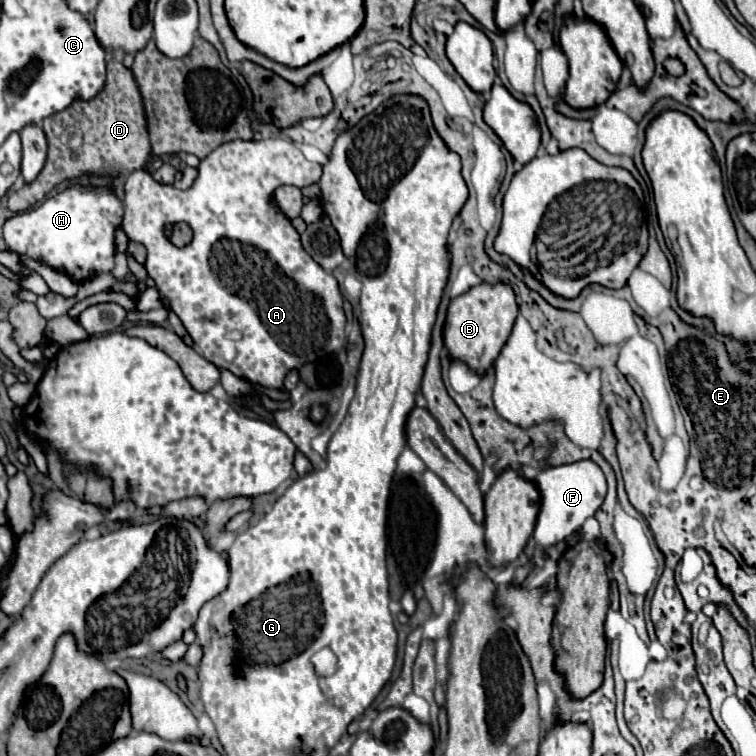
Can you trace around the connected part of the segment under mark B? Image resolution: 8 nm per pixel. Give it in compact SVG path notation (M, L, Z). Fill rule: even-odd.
M479 284L457 296L449 304L443 326L443 342L449 350L449 356L465 362L473 372L485 374L507 342L517 314L519 310L515 304L515 294L509 284Z

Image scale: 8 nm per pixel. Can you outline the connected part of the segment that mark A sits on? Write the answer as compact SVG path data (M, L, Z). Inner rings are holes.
M271 138L221 144L201 160L199 176L189 190L159 184L147 170L131 172L125 182L123 230L129 240L141 242L147 248L147 274L165 296L169 310L181 318L205 360L213 362L219 370L229 370L263 388L285 390L283 380L293 368L315 362L325 352L339 354L347 348L347 320L339 282L303 250L291 220L273 202L273 190L277 186L291 184L302 189L315 184L319 178L321 166L309 162L295 142ZM167 222L187 222L193 230L191 244L185 248L173 246L163 234Z

